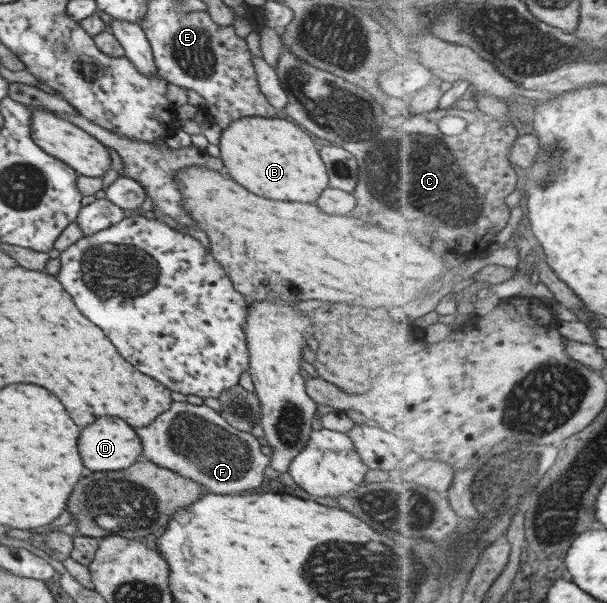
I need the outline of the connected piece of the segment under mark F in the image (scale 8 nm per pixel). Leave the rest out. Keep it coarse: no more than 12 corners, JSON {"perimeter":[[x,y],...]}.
{"perimeter":[[205,404],[134,430],[147,461],[212,494],[253,489],[270,457]]}

